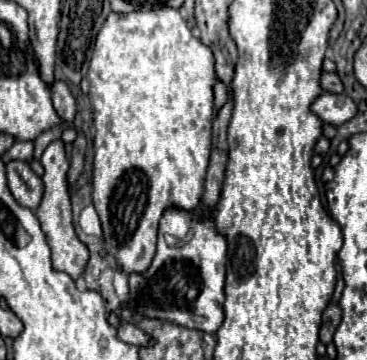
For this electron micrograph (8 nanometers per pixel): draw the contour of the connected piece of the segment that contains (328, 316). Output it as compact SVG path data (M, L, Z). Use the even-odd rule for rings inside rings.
M330 304L330 306L326 308L326 312L324 312L324 322L322 322L322 332L320 332L320 340L322 340L324 344L332 342L332 336L334 336L334 332L336 332L338 324L340 324L340 318L342 318L340 308L334 306L334 304Z

